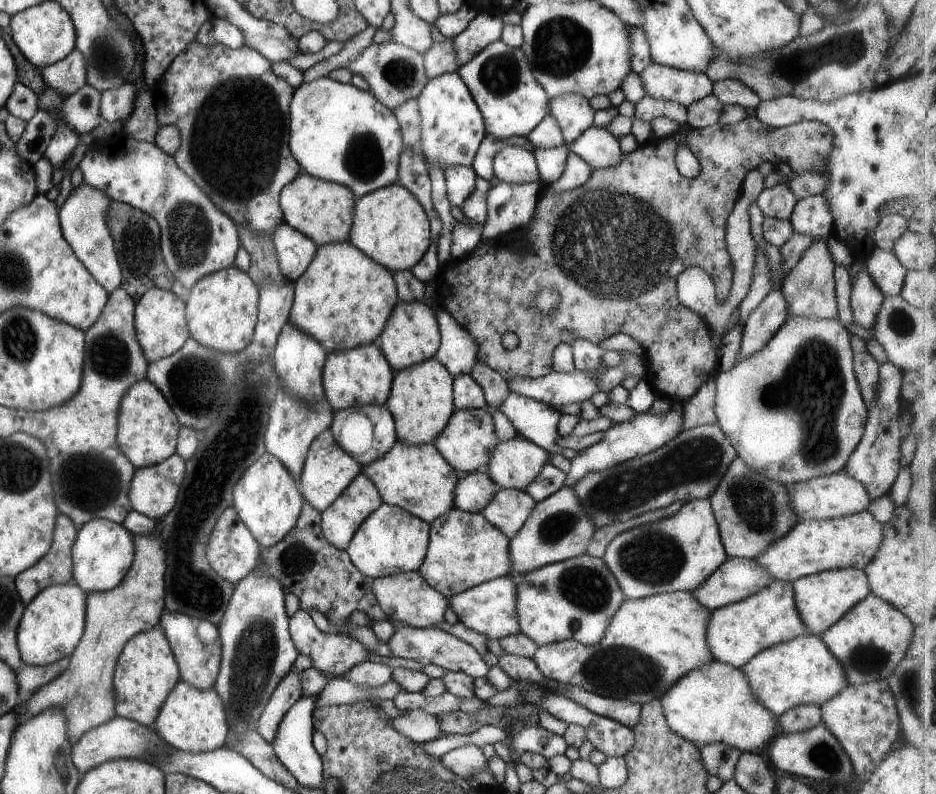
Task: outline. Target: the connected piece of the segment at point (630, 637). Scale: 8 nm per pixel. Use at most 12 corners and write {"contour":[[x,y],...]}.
{"contour":[[626,598],[600,642],[539,645],[547,679],[648,705],[713,662],[712,609]]}

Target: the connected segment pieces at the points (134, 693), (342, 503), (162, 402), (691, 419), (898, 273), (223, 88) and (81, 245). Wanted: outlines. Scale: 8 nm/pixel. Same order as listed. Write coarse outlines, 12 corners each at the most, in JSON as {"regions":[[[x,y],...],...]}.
{"regions":[[[162,628],[136,634],[113,675],[117,717],[153,726],[180,680]],[[361,473],[321,513],[324,537],[347,550],[382,504]],[[147,379],[124,394],[118,447],[137,469],[177,453],[180,428]],[[715,378],[684,402],[682,430],[717,424]],[[874,246],[865,264],[884,296],[900,294],[907,270]],[[190,44],[152,90],[176,165],[273,235],[302,169],[296,89],[245,46]],[[82,184],[59,211],[63,238],[108,292],[122,272],[106,197]]]}

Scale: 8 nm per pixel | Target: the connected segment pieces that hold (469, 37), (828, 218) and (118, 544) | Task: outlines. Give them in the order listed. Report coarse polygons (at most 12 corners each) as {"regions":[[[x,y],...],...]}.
{"regions":[[[478,12],[453,39],[464,65],[492,42],[504,26],[498,14]],[[823,194],[798,200],[794,231],[828,239],[835,219]],[[107,519],[80,528],[73,582],[86,594],[129,574],[135,536]]]}

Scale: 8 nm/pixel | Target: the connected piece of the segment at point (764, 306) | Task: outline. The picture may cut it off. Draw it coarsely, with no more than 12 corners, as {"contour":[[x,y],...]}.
{"contour":[[781,290],[745,321],[736,364],[763,350],[785,322]]}

